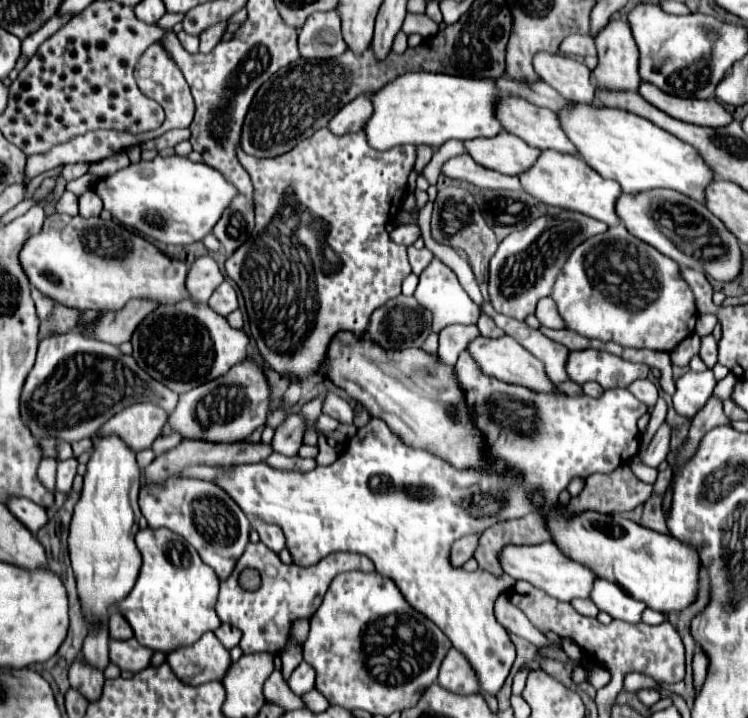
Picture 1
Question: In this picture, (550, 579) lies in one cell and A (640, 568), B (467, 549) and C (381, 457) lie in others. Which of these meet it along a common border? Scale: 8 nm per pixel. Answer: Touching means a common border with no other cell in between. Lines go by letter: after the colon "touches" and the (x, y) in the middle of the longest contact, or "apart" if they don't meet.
A: touches (575, 559)
B: apart
C: touches (511, 576)

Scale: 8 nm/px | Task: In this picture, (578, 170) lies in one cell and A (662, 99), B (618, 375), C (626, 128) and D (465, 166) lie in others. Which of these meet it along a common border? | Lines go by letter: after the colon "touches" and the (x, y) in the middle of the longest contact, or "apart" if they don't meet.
A: apart
B: apart
C: touches (599, 173)
D: touches (520, 182)

